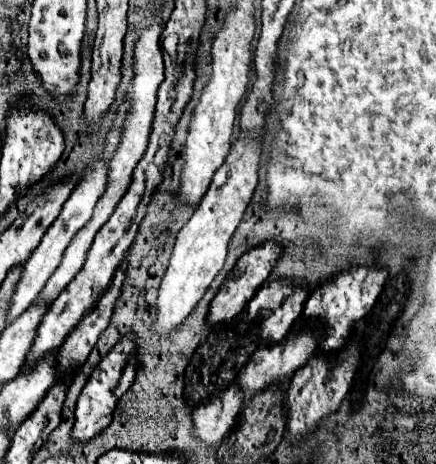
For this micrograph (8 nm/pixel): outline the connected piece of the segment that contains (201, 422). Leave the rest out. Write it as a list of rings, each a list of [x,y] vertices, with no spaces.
[[[234,381],[220,395],[214,395],[208,403],[198,405],[194,409],[196,437],[200,437],[210,447],[220,443],[232,429],[234,419],[242,409],[242,399],[244,393],[240,393],[240,385]]]

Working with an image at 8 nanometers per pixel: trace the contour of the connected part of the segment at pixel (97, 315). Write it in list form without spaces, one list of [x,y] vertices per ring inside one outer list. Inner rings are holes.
[[[124,261],[120,263],[120,269],[116,269],[116,277],[112,279],[112,287],[108,287],[108,293],[100,297],[94,311],[88,311],[80,325],[68,333],[64,339],[64,345],[58,353],[58,377],[64,373],[72,373],[80,365],[84,365],[88,353],[96,345],[96,339],[100,333],[108,327],[108,321],[112,317],[112,309],[116,305],[116,297],[120,297],[120,285],[124,283]]]

